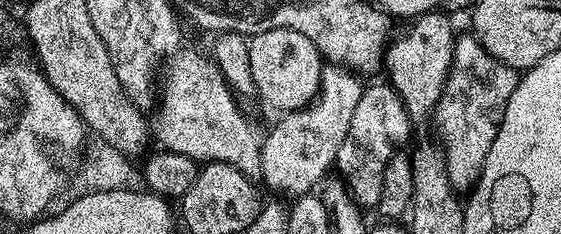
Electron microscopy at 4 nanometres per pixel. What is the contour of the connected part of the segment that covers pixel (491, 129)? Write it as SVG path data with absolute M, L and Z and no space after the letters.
M459 34L455 38L450 72L432 116L432 122L438 126L440 146L446 153L450 184L456 189L473 188L482 176L488 149L492 149L492 141L496 141L508 101L520 78L519 72L501 63L495 52L487 51L473 34L470 35Z

